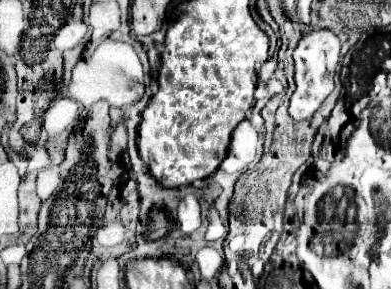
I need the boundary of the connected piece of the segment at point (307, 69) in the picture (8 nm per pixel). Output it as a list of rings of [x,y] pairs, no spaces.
[[[315,29],[309,31],[301,37],[293,51],[295,59],[295,91],[291,95],[291,105],[289,105],[289,115],[295,121],[301,119],[311,119],[313,113],[321,107],[325,97],[333,91],[335,87],[334,79],[339,66],[339,37],[331,29]]]

